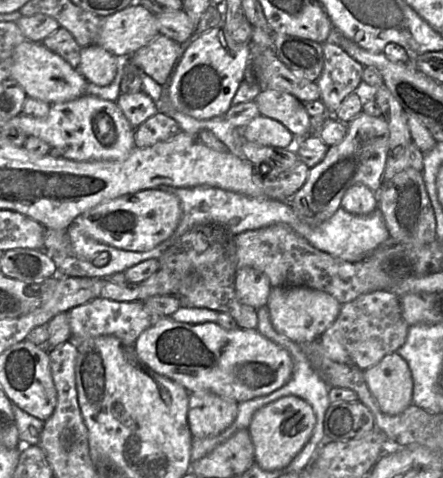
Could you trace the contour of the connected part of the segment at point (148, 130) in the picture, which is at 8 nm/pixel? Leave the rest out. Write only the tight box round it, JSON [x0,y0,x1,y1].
[134,111,182,147]

